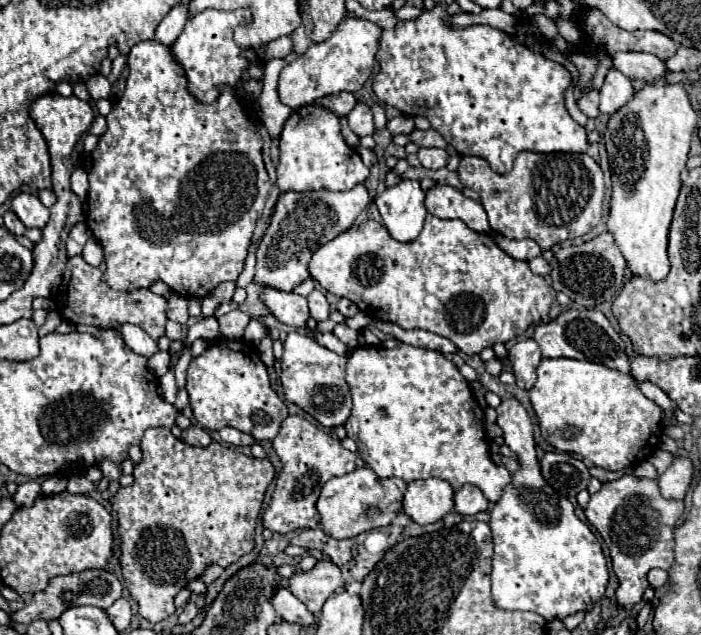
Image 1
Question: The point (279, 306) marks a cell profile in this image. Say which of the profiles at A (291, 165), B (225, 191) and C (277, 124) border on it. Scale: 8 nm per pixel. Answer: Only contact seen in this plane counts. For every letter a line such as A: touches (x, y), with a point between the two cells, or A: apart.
A: apart
B: apart
C: apart

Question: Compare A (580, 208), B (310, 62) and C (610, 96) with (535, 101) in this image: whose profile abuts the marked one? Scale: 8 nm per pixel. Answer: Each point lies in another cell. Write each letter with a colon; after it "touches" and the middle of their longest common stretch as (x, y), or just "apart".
A: touches (516, 157)
B: touches (378, 45)
C: apart

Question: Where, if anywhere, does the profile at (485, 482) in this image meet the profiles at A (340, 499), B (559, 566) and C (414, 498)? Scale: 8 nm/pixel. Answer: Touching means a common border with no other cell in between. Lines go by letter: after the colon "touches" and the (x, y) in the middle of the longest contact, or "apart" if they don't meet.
A: touches (386, 477)
B: touches (502, 490)
C: touches (434, 477)

